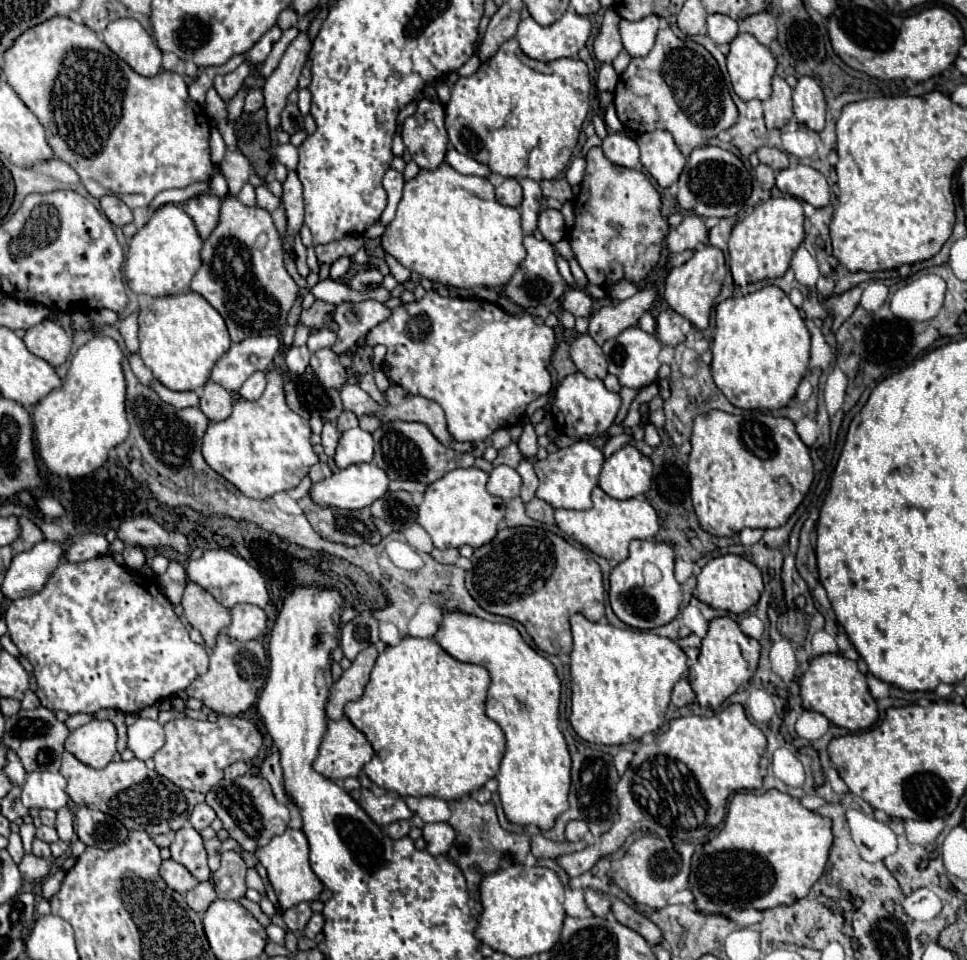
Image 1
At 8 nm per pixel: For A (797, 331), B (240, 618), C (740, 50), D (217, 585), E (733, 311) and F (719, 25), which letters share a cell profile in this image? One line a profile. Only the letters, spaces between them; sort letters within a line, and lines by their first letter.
A E
B
C
D
F

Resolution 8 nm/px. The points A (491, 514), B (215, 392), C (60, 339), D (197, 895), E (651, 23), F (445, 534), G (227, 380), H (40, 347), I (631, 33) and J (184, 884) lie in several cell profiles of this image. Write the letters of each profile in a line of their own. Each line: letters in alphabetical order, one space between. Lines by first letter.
A F
B
C H
D
E I
G
J

